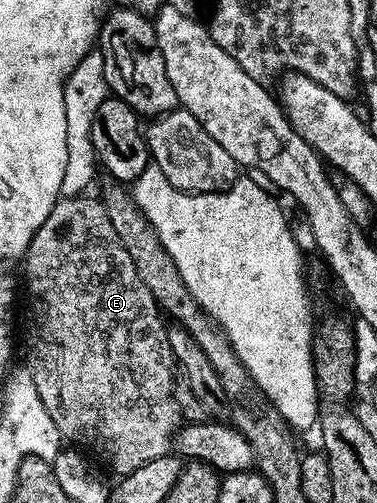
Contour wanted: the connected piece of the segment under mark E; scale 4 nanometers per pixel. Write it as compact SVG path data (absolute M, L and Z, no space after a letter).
M61 196L50 211L50 215L46 215L46 223L38 227L27 253L22 258L24 281L28 284L29 295L32 296L32 342L28 345L26 368L34 379L34 387L38 387L38 399L42 399L42 407L46 407L50 419L54 419L54 427L58 427L61 438L73 446L83 447L89 454L97 453L98 456L105 457L116 475L123 475L138 471L138 467L146 467L146 463L159 457L167 457L173 452L174 438L182 425L176 402L178 366L176 356L170 351L168 325L162 316L160 306L156 304L154 295L150 295L150 287L146 287L146 283L138 279L134 259L130 259L130 251L122 247L122 239L118 239L118 231L114 231L114 223L110 223L110 215L106 215L103 200L96 198L95 201L88 196Z

